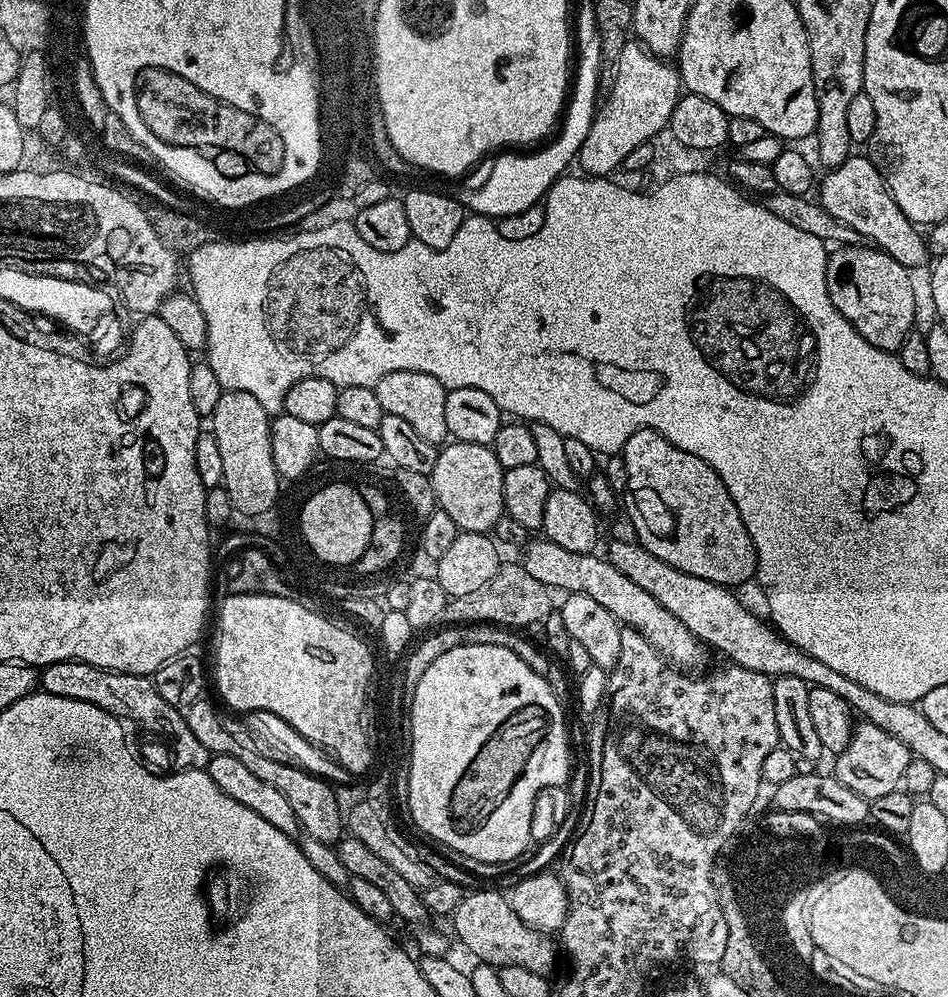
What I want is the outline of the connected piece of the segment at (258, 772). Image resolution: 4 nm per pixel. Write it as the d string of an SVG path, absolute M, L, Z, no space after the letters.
M208 698L196 700L189 708L183 709L183 713L186 726L190 726L194 738L198 738L198 742L202 742L202 746L206 746L206 750L211 755L230 754L232 757L240 759L256 777L262 778L262 782L270 782L270 786L276 787L286 797L286 802L290 802L305 835L323 844L331 845L335 845L336 841L345 835L346 820L342 815L342 804L336 798L336 788L328 781L313 776L310 772L304 772L301 768L295 768L293 764L277 758L275 755L267 756L266 753L251 748L242 737L235 736L224 725L223 718L216 713L215 706L208 701Z

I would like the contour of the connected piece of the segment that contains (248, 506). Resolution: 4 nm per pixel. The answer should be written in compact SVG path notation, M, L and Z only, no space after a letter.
M237 388L225 390L222 398L218 398L218 406L214 406L210 423L210 431L218 438L222 453L222 486L230 494L233 509L244 516L260 516L270 511L280 496L282 481L270 450L270 414L262 410L262 402L258 402L254 394L246 394Z

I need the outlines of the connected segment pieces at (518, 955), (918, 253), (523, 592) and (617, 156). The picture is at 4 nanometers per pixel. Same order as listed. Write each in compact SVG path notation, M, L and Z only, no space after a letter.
M488 888L482 889L481 892L469 891L453 910L450 923L456 931L457 938L477 956L475 959L479 963L490 964L497 970L506 966L524 966L526 970L534 970L534 974L542 974L546 977L553 975L552 971L556 968L556 952L558 956L557 941L547 931L528 927L511 908L504 892L503 894L491 892Z
M849 155L846 162L823 173L824 181L821 184L819 181L818 184L818 203L834 218L865 235L880 251L890 254L890 258L894 258L903 268L915 270L924 263L927 265L930 253L925 233L912 224L910 218L902 214L902 210L898 210L898 202L894 202L882 174L876 168L876 163L867 155L856 155Z
M501 563L498 574L470 594L462 594L449 599L448 605L442 610L440 624L451 626L454 624L494 624L509 630L528 630L543 625L548 615L554 612L553 593L550 589L526 574L523 563L508 564Z
M630 42L622 46L622 54L614 61L616 77L612 80L612 89L603 97L602 103L596 109L596 117L590 132L583 142L578 155L579 171L593 178L608 178L613 175L615 168L619 169L624 163L624 159L638 146L655 141L655 136L667 129L670 122L670 114L674 114L674 106L680 101L682 95L682 85L680 83L680 73L675 67L672 68L667 59L653 56L643 44Z

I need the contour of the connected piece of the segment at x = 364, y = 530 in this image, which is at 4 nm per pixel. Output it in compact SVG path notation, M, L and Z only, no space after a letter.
M341 482L337 487L329 488L316 496L315 500L311 500L308 508L305 508L303 523L310 546L314 547L319 555L333 562L340 562L343 566L352 566L362 558L370 542L373 519L366 502L362 502L359 487L351 488L348 482Z

